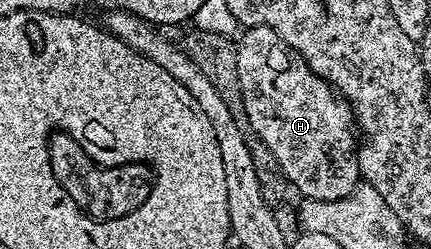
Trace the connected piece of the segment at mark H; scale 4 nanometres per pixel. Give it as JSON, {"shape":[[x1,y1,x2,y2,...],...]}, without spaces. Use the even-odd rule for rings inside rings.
{"shape":[[249,27,236,43,240,100,244,102,244,119,252,126,251,134,260,139,274,153,284,178,301,191,304,199,338,201,347,199,357,183,361,182,360,163,356,160,358,128,347,99,318,77,293,47,286,45,278,33,269,27]]}

